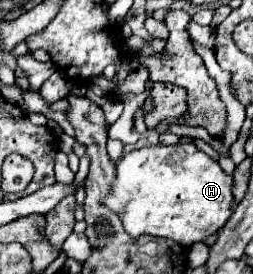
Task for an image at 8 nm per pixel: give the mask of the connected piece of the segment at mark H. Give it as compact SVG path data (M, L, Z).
M177 143L177 145L153 145L141 147L125 153L117 163L117 179L113 183L111 195L103 199L103 203L121 215L125 231L131 237L153 235L165 237L171 241L189 247L195 241L203 241L215 235L233 213L233 177L227 175L215 159L199 151L193 143Z

